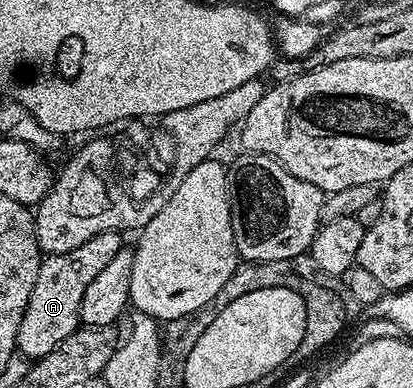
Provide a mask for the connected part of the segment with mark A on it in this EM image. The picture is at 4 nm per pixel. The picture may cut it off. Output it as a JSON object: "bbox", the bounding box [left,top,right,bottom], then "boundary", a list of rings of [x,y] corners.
{"bbox":[16,232,125,361],"boundary":[[[106,232],[89,238],[77,250],[65,254],[47,256],[37,270],[37,282],[33,282],[33,294],[29,294],[29,306],[25,306],[25,318],[21,318],[21,330],[17,330],[16,349],[31,356],[32,361],[40,360],[50,351],[57,350],[65,338],[81,327],[79,311],[85,298],[85,290],[97,273],[111,261],[113,254],[125,246],[120,233]]]}

